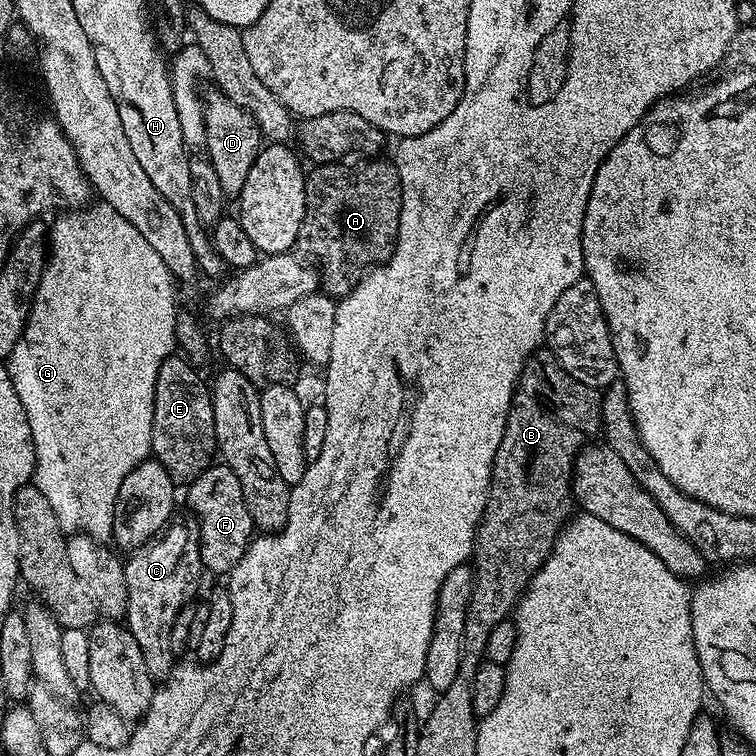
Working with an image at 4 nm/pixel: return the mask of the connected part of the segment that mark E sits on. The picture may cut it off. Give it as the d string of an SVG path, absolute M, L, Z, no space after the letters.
M183 355L167 356L158 366L154 390L151 455L180 486L198 479L217 455L212 394L206 380L195 371L199 372Z

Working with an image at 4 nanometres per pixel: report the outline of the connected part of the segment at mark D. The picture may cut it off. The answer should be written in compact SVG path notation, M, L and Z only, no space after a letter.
M218 90L203 97L204 102L204 142L206 157L222 184L225 197L239 197L242 186L246 184L246 174L250 174L250 166L254 166L254 158L258 158L262 147L260 127L254 118L242 106L238 106L221 94Z

